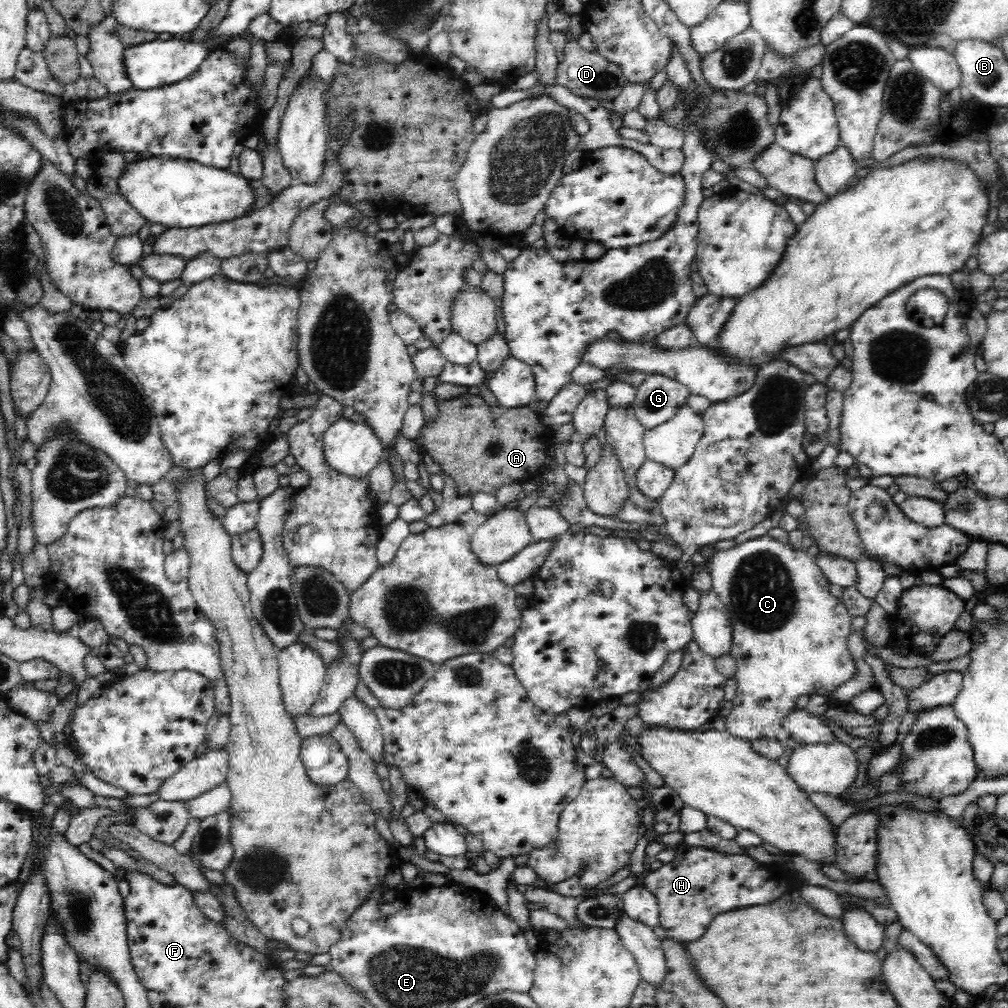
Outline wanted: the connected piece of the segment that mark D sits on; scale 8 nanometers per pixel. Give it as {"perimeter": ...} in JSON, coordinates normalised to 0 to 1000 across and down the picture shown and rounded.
{"perimeter":[[[565,40],[564,44],[561,47],[558,62],[555,62],[553,67],[553,83],[563,87],[569,95],[589,97],[596,102],[597,100],[605,101],[611,97],[622,84],[622,81],[621,76],[619,76],[611,63],[590,54],[589,51],[579,50],[571,41]]]}

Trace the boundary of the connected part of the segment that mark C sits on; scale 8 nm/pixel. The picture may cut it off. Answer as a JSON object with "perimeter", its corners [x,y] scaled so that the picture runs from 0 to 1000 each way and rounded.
{"perimeter":[[[762,530],[753,534],[742,535],[740,538],[731,540],[729,543],[721,546],[710,545],[705,554],[704,571],[706,572],[705,585],[710,588],[714,597],[720,600],[720,604],[724,608],[724,617],[727,623],[725,650],[731,660],[731,666],[728,671],[730,675],[729,690],[725,694],[727,697],[724,708],[720,711],[720,725],[730,732],[742,735],[743,737],[750,733],[770,734],[780,741],[780,734],[784,732],[780,724],[777,722],[777,712],[780,712],[784,705],[790,703],[790,695],[794,690],[813,688],[819,691],[819,694],[825,694],[825,687],[834,679],[841,677],[847,673],[850,666],[847,654],[841,646],[839,640],[839,632],[845,627],[844,617],[846,611],[841,607],[837,598],[832,593],[823,590],[823,578],[819,575],[817,568],[808,559],[808,554],[802,548],[795,545],[787,545],[784,541],[776,540],[773,536],[764,533]]]}

